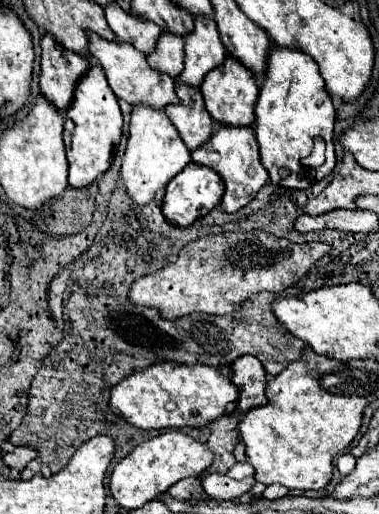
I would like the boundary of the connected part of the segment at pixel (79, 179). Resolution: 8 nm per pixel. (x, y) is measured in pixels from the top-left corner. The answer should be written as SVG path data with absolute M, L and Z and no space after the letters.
M93 65L75 85L73 101L65 111L65 147L69 159L69 185L87 187L99 175L103 175L111 161L113 151L121 139L123 117L115 93L111 91L101 65Z

